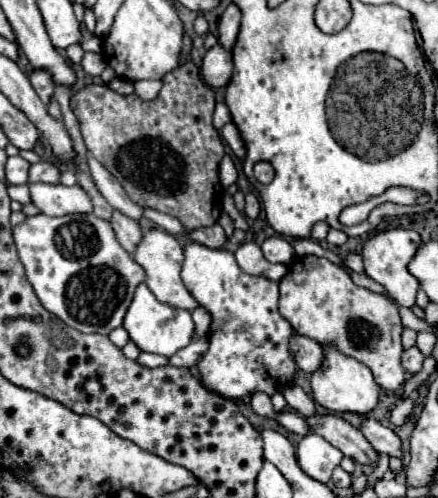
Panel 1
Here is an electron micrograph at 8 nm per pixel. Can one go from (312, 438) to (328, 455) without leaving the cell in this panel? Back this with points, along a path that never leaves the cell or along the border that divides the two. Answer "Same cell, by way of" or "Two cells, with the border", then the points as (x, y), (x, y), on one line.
Same cell, by way of (323, 447)

